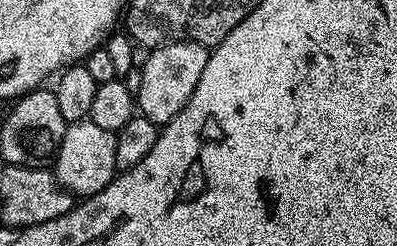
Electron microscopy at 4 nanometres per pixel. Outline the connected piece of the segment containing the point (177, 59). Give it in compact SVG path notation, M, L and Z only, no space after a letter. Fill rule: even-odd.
M174 40L160 45L158 48L151 49L145 55L148 57L145 58L144 65L142 65L143 60L139 65L140 85L135 85L134 88L139 115L150 118L150 122L154 122L157 126L169 124L174 118L174 114L178 114L178 110L182 110L182 106L186 106L190 94L194 94L194 86L198 86L198 78L202 78L202 70L206 70L208 53L209 49L205 48L203 44L190 42L189 40Z

